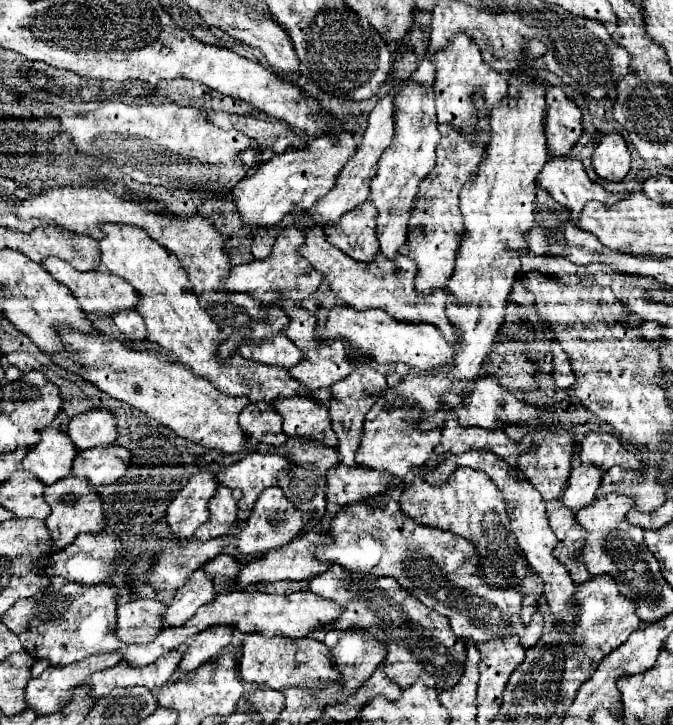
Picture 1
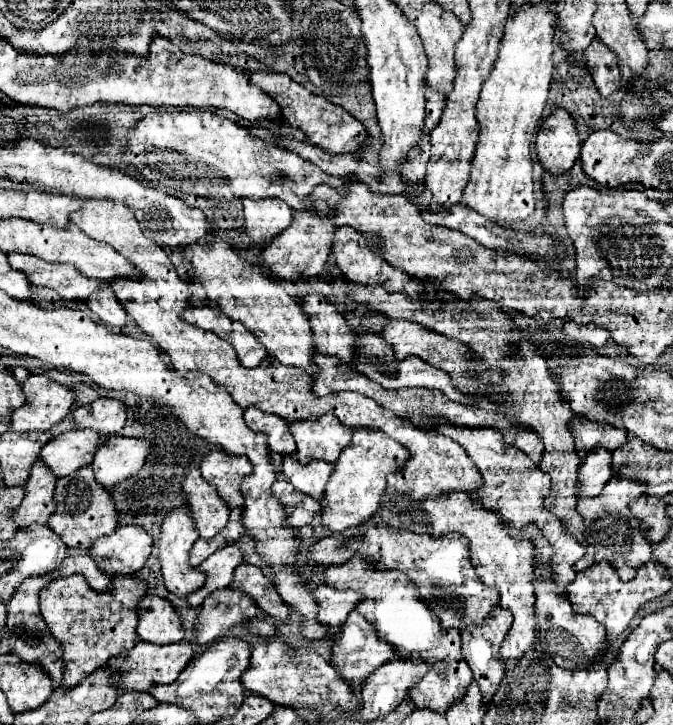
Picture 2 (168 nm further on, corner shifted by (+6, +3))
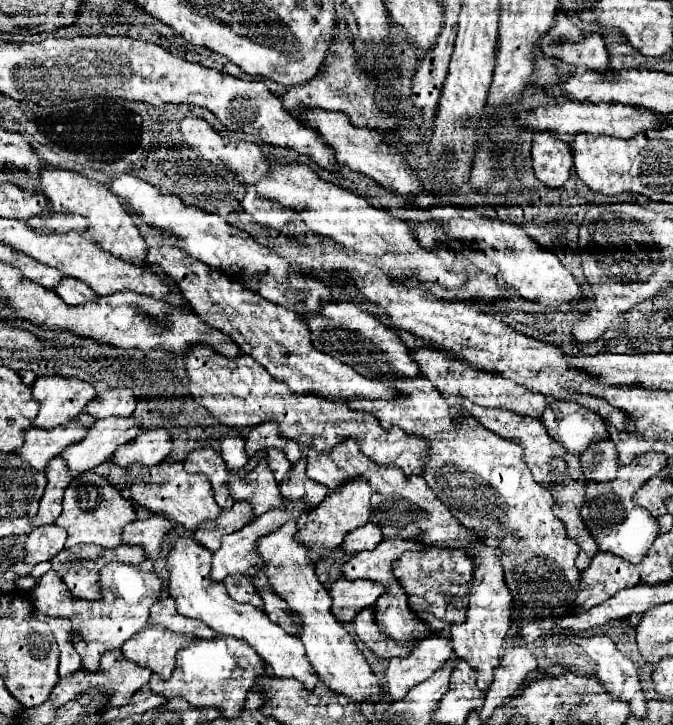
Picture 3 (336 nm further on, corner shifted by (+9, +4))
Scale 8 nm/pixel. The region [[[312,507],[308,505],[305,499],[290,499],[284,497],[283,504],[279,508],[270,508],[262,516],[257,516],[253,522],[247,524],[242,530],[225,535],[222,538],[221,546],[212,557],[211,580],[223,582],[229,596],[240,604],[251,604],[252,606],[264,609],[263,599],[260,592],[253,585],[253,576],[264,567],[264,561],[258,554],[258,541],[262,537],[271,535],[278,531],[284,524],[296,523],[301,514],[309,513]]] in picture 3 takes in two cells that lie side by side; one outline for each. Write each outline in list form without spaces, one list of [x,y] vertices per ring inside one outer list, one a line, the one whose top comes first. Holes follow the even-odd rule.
[[[284,497],[283,504],[280,505],[279,508],[270,508],[267,512],[264,512],[262,516],[255,517],[253,522],[247,524],[242,530],[225,535],[225,537],[222,538],[220,548],[213,553],[210,573],[211,580],[221,582],[230,574],[255,576],[264,567],[263,558],[258,554],[259,539],[278,531],[278,528],[282,528],[284,524],[296,523],[297,518],[299,518],[301,514],[309,513],[311,508],[305,499],[290,499],[290,497]]]
[[[230,574],[223,579],[223,584],[229,596],[240,604],[251,604],[264,609],[263,599],[260,592],[253,585],[253,577],[243,574]]]

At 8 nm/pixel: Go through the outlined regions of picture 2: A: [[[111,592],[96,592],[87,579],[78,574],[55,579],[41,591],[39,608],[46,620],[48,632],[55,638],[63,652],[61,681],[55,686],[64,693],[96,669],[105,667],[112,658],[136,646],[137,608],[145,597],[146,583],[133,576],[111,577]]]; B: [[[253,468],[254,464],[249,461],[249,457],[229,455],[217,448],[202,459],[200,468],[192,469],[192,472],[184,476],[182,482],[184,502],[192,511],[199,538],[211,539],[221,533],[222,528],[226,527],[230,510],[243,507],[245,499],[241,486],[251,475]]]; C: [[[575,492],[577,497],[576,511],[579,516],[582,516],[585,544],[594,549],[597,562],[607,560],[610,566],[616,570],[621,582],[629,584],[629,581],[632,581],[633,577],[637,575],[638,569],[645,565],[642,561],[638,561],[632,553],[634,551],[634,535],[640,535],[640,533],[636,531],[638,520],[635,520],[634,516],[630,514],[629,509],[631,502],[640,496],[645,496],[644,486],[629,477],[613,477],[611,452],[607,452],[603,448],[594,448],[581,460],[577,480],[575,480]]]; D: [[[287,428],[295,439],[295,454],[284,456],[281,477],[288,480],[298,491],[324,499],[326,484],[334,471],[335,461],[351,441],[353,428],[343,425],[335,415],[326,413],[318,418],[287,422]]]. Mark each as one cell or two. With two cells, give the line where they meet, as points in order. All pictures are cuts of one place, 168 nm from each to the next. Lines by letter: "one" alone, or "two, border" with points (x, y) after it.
A: one
B: two, border (200, 468), (201, 474), (214, 487), (230, 509)
C: two, border (612, 475), (597, 494), (577, 500)
D: two, border (294, 454), (303, 463), (316, 458), (334, 462)

